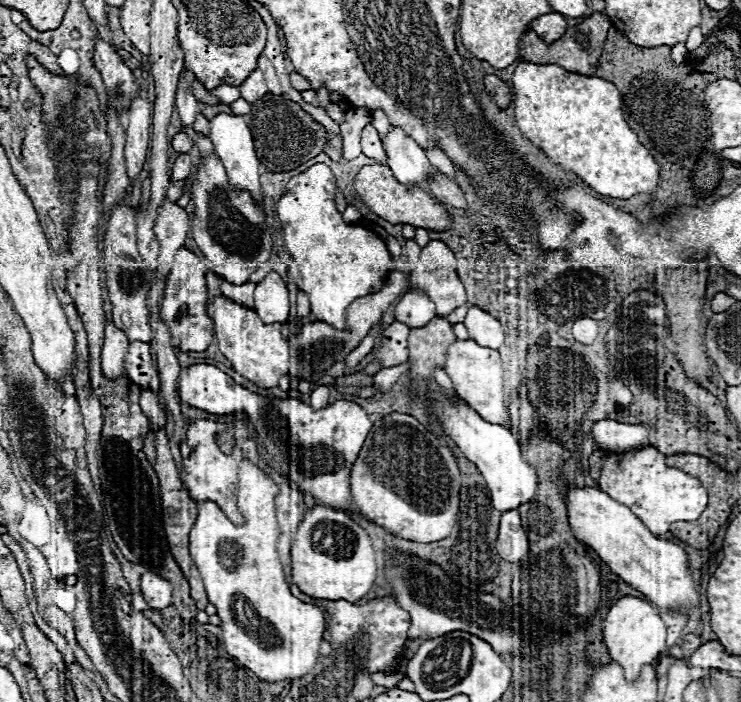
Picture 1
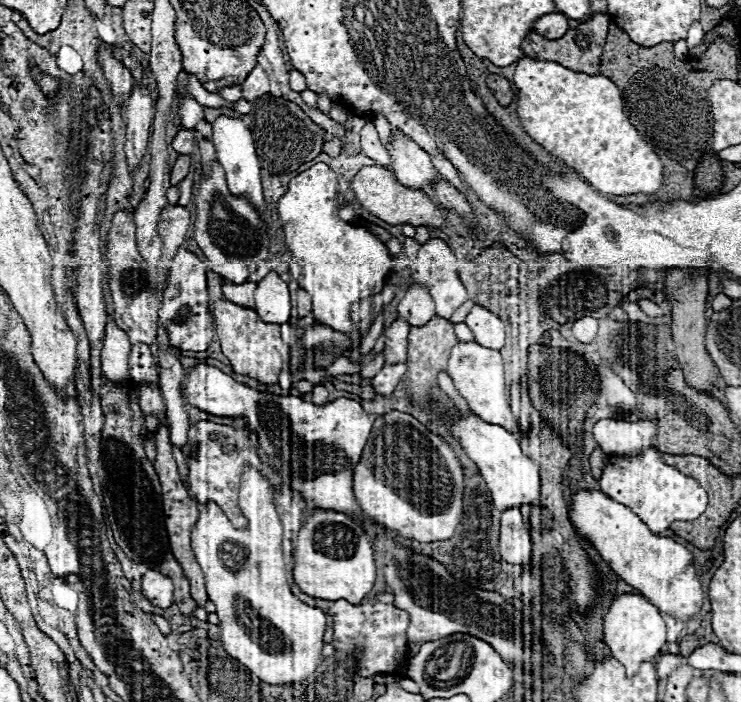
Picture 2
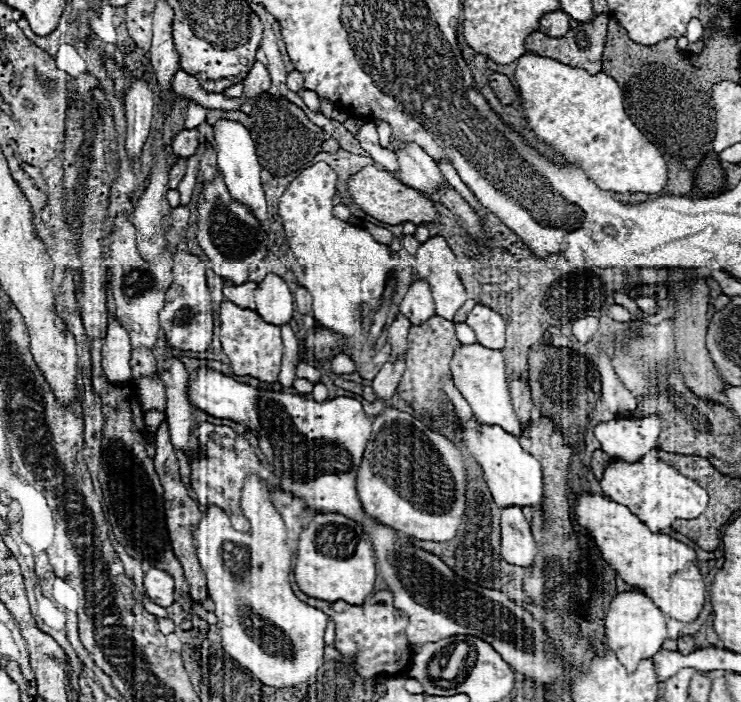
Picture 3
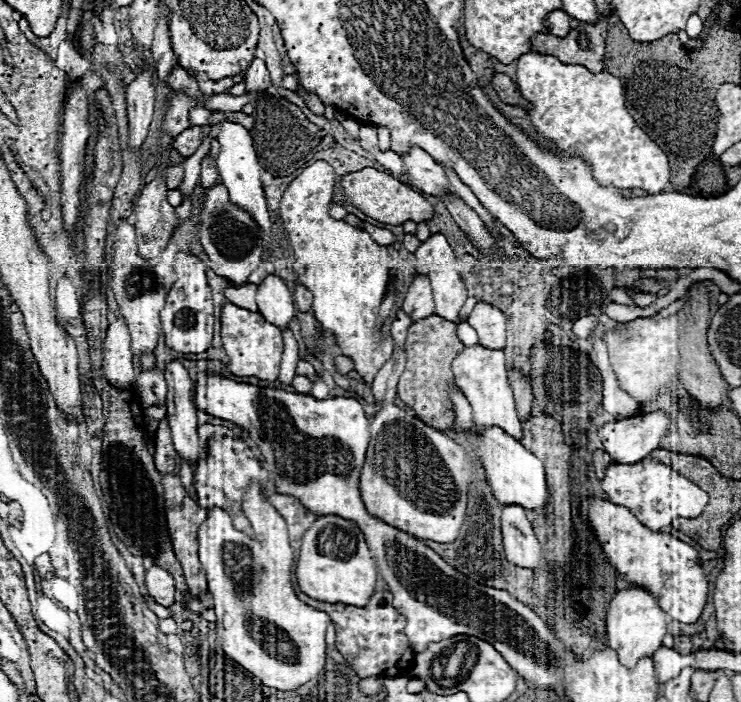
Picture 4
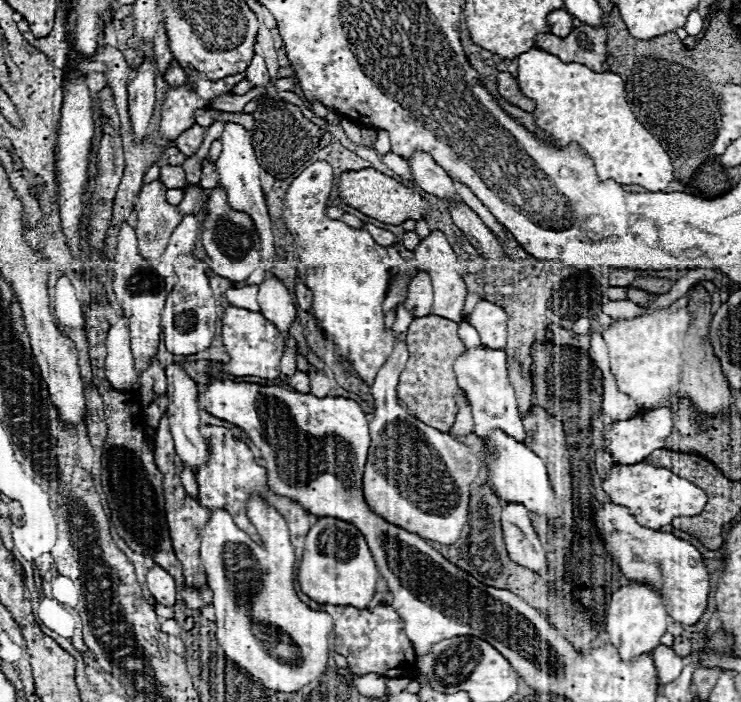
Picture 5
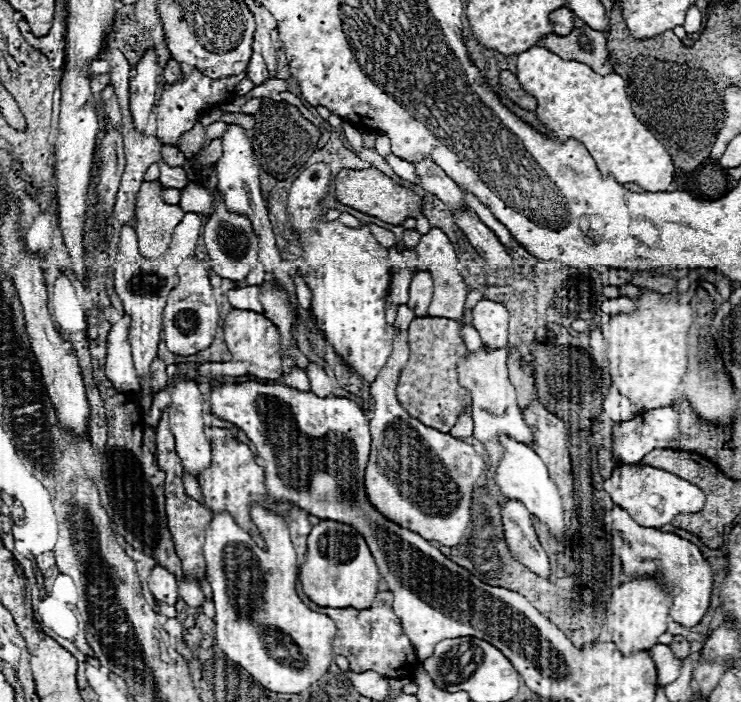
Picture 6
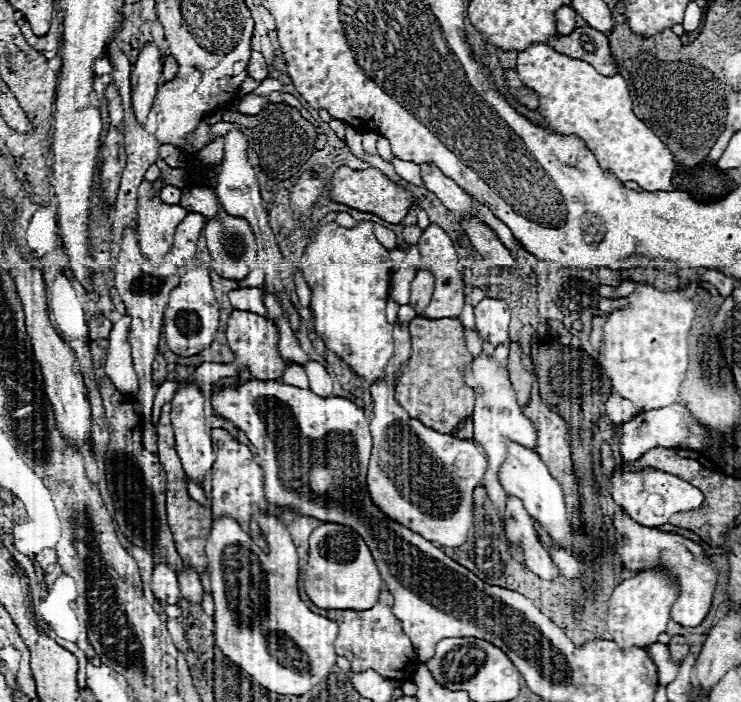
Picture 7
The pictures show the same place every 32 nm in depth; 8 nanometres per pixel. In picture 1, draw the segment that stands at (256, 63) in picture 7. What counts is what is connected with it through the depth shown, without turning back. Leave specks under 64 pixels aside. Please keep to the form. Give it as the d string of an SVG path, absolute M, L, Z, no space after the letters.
M256 68L252 72L252 76L248 76L248 80L244 80L244 84L240 84L240 92L242 92L242 98L250 104L260 100L260 96L268 94L268 86L264 82L264 74L260 68Z

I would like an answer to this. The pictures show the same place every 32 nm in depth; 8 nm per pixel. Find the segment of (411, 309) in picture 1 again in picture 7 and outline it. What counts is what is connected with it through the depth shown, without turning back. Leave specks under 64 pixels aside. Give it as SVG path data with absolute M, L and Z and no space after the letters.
M418 270L414 282L412 282L412 296L410 296L410 306L414 306L414 310L418 314L422 314L422 310L428 306L430 298L434 292L434 274L428 270Z

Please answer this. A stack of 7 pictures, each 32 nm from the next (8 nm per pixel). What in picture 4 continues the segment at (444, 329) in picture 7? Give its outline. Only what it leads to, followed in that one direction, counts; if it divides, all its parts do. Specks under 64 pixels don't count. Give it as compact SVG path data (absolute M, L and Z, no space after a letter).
M428 316L424 320L416 320L408 328L408 362L404 374L400 376L398 398L412 410L414 416L436 430L448 430L454 424L454 404L450 400L450 388L456 388L452 360L460 348L464 348L464 344L456 336L456 322L444 320L440 316Z

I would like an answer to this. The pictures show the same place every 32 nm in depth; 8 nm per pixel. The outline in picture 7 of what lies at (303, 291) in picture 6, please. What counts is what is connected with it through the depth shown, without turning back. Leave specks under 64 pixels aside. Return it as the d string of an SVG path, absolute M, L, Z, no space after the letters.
M300 270L296 272L294 282L296 282L296 292L298 292L298 296L300 296L302 306L308 306L308 304L310 304L310 288L308 288L308 284L306 284L306 280L304 280L304 276L302 276Z

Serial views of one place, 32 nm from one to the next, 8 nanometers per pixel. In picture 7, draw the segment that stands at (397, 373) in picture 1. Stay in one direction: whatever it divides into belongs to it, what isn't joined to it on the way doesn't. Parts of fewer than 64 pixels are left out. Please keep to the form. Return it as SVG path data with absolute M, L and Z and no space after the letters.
M394 324L394 358L386 366L386 378L370 386L374 400L372 418L372 458L368 464L368 490L374 504L394 522L410 528L422 538L460 548L472 530L472 490L484 478L488 460L474 442L460 440L426 428L412 420L404 408L394 400L396 372L410 356L408 326Z

